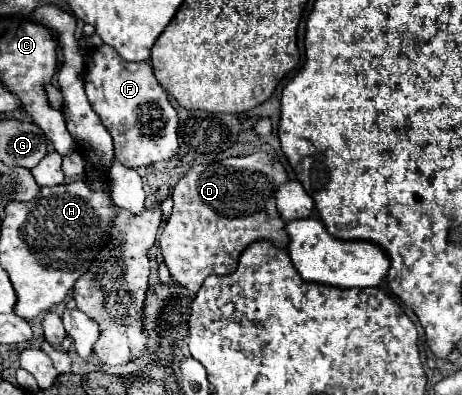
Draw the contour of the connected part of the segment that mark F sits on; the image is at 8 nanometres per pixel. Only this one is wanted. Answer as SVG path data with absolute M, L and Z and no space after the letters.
M102 44L100 48L94 48L90 52L90 58L86 62L84 72L84 88L90 106L106 126L106 130L112 134L116 160L120 160L128 168L140 168L150 166L156 162L168 162L178 154L178 114L174 106L170 104L168 92L162 88L162 84L154 78L152 64L150 62L126 62L122 56L116 54L116 50L108 44Z

